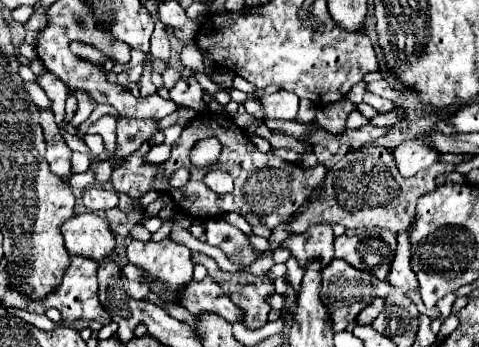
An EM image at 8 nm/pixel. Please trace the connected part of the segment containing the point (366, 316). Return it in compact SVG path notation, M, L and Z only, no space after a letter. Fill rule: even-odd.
M374 299L364 311L360 311L360 315L356 317L356 321L360 323L360 325L370 325L376 317L378 317L378 313L384 309L384 299Z

